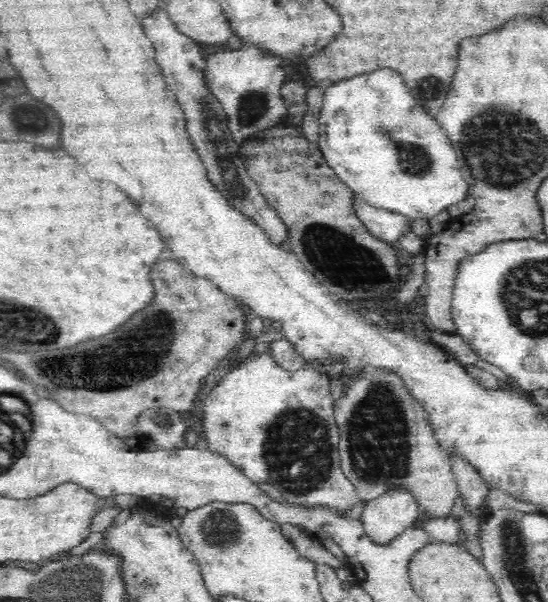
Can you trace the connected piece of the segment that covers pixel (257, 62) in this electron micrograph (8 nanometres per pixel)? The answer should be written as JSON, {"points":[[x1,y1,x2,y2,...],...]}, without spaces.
{"points":[[261,46,243,47,235,51,219,51,215,55,209,55,206,59,205,80,213,94,221,102,234,140,242,144,251,134,273,126,287,122,288,110,285,98,281,93,285,83,285,68,283,69,283,57,279,54,261,48]]}

